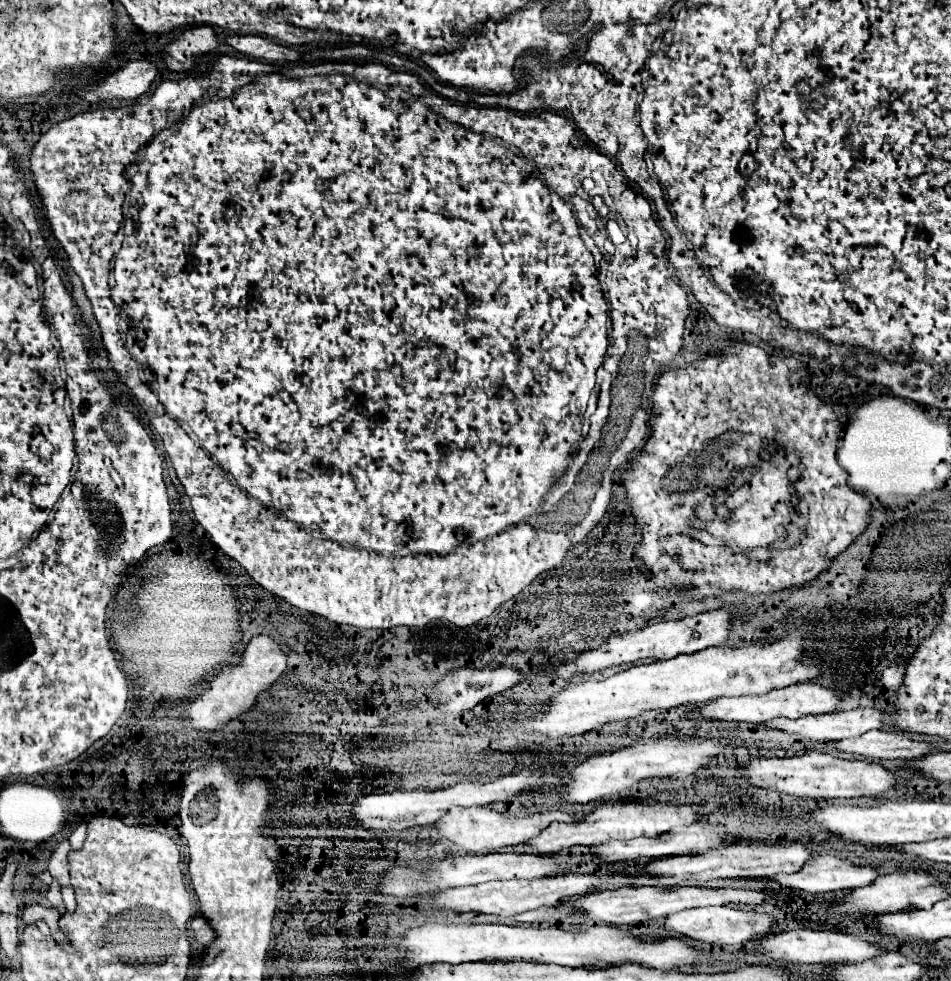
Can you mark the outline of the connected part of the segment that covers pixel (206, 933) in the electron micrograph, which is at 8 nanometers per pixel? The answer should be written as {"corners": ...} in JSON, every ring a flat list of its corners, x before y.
{"corners":[[203,916,193,918,189,924,189,930,191,930,191,940,195,940,199,948,207,948,207,944,211,942,211,936,215,936,211,930,207,930,207,920,203,920]]}

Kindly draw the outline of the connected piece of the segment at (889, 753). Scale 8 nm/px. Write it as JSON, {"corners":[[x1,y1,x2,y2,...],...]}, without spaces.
{"corners":[[871,730,865,732,863,736,857,738,845,738,845,740,835,740,833,746,839,752,847,754,859,754,867,758,877,758,877,760,889,760,889,758,901,758,901,760,911,760,929,754,929,744,925,742,915,742,909,738,905,732,895,732,895,730]]}

